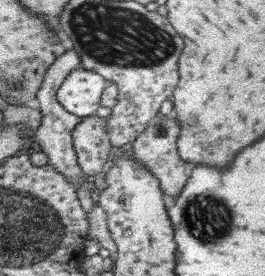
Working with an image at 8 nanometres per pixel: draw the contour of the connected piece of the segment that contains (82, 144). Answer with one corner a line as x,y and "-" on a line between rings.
92,115
77,125
73,133
73,144
76,149
80,167
88,177
105,172
112,156
111,137
104,129
104,119

